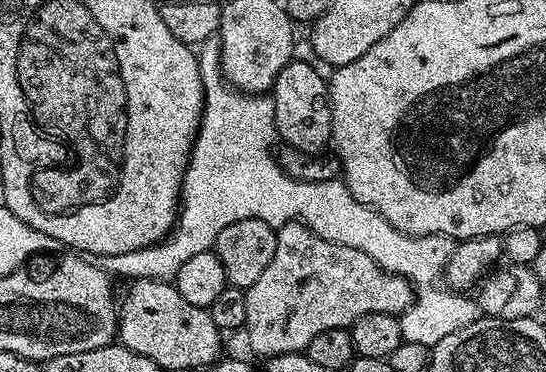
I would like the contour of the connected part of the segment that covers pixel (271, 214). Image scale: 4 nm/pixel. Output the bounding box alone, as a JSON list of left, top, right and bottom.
[97,36,476,346]

